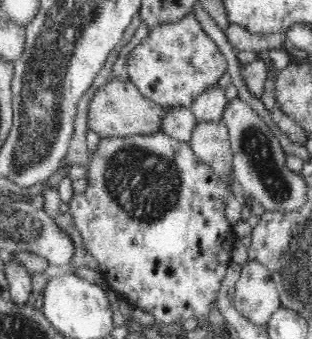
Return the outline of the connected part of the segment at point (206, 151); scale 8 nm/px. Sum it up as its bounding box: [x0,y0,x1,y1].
[189,121,234,189]

